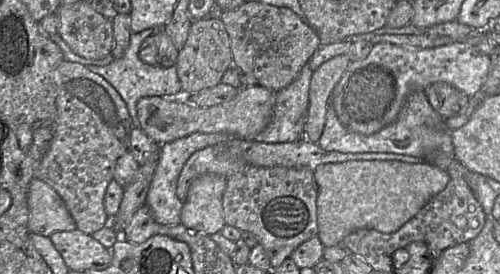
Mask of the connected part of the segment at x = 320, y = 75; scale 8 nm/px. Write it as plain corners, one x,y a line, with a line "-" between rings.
346,54
336,56
313,71
304,139
317,143
323,133
332,92
350,65

